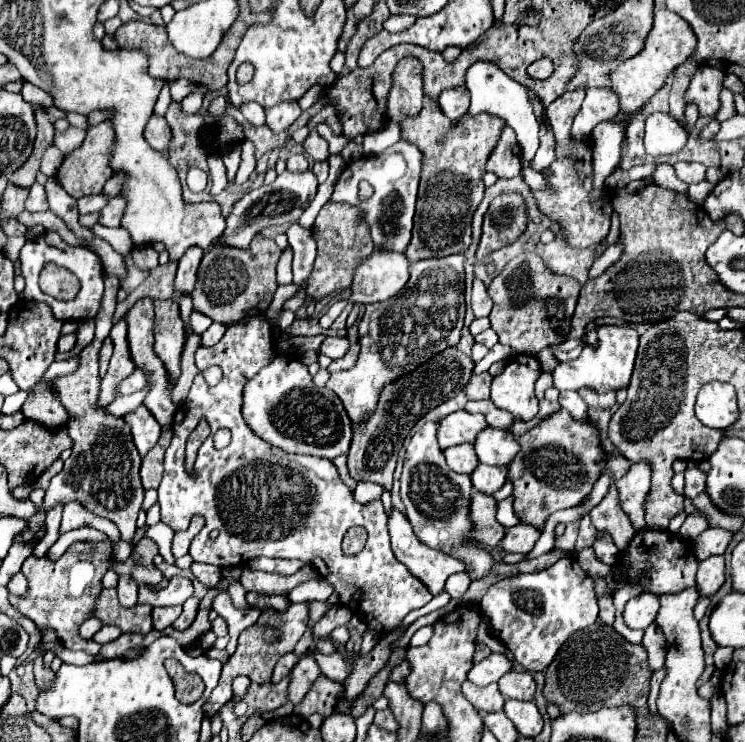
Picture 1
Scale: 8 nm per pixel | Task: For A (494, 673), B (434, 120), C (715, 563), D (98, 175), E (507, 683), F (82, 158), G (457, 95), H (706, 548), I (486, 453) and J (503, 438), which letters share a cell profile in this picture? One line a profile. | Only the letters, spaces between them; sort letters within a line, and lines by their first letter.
A
B
C
D F
E
G
H
I J

